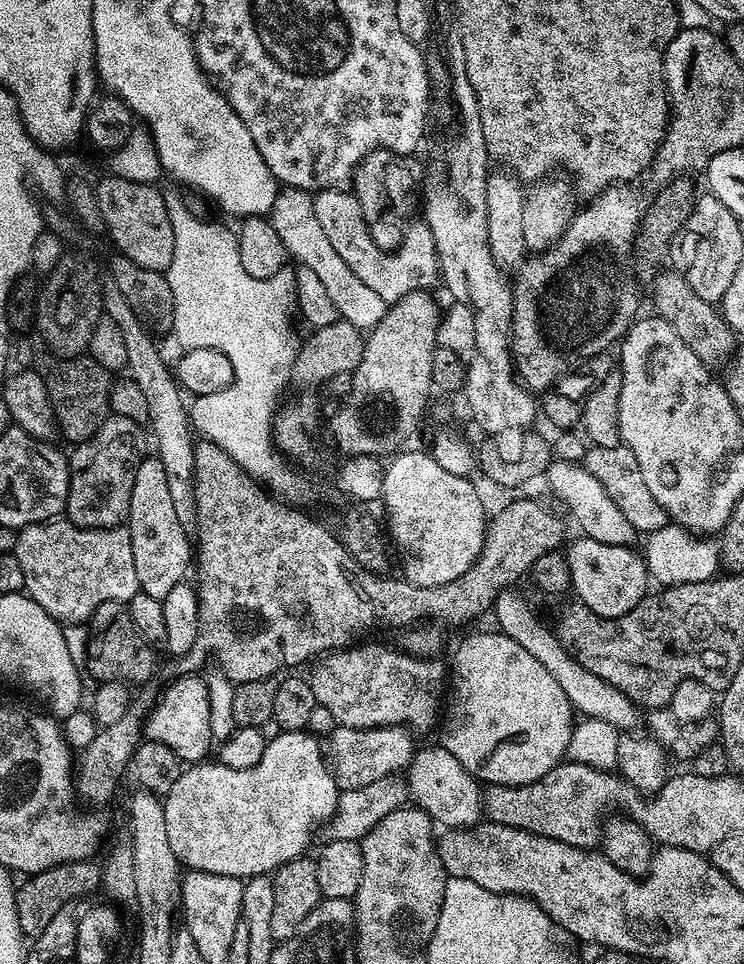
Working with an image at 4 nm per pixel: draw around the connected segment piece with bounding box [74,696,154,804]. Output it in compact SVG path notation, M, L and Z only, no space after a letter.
M144 696L140 700L144 709L129 707L126 714L113 725L103 727L97 731L96 737L88 746L82 750L81 758L78 760L78 775L74 780L74 788L80 792L92 804L104 804L116 792L116 783L120 780L120 775L129 771L132 763L132 755L136 752L136 747L142 742L142 733L146 719L145 710L151 709L154 704L153 697Z

